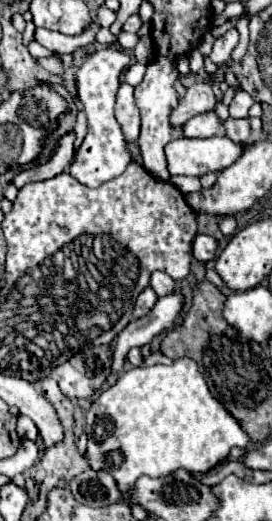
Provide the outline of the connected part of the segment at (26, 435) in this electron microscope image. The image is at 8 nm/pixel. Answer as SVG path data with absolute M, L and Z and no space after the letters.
M18 415L18 435L20 435L22 439L36 441L38 429L36 429L36 425L34 425L30 419L26 419L24 415Z

